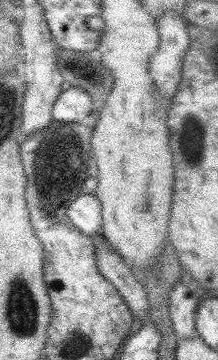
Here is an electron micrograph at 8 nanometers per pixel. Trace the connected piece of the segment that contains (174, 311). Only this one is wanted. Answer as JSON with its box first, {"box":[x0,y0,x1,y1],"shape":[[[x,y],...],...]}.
{"box":[170,280,200,340],"shape":[[[178,280],[170,292],[170,321],[177,340],[200,338],[196,331],[195,317],[198,300],[189,294],[186,285]]]}

